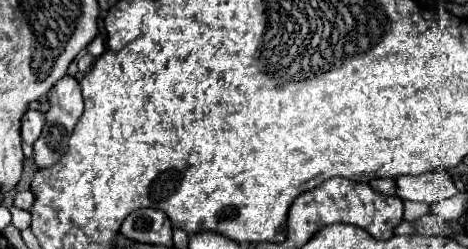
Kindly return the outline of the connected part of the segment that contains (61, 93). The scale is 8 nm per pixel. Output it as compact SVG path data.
M62 77L54 89L50 89L48 93L50 99L50 111L46 113L46 127L42 129L42 135L34 141L32 149L34 149L34 163L38 169L44 167L52 167L54 161L60 161L60 157L68 151L68 139L72 135L72 129L76 127L82 111L84 111L84 103L82 103L82 95L80 95L80 83L76 77Z

